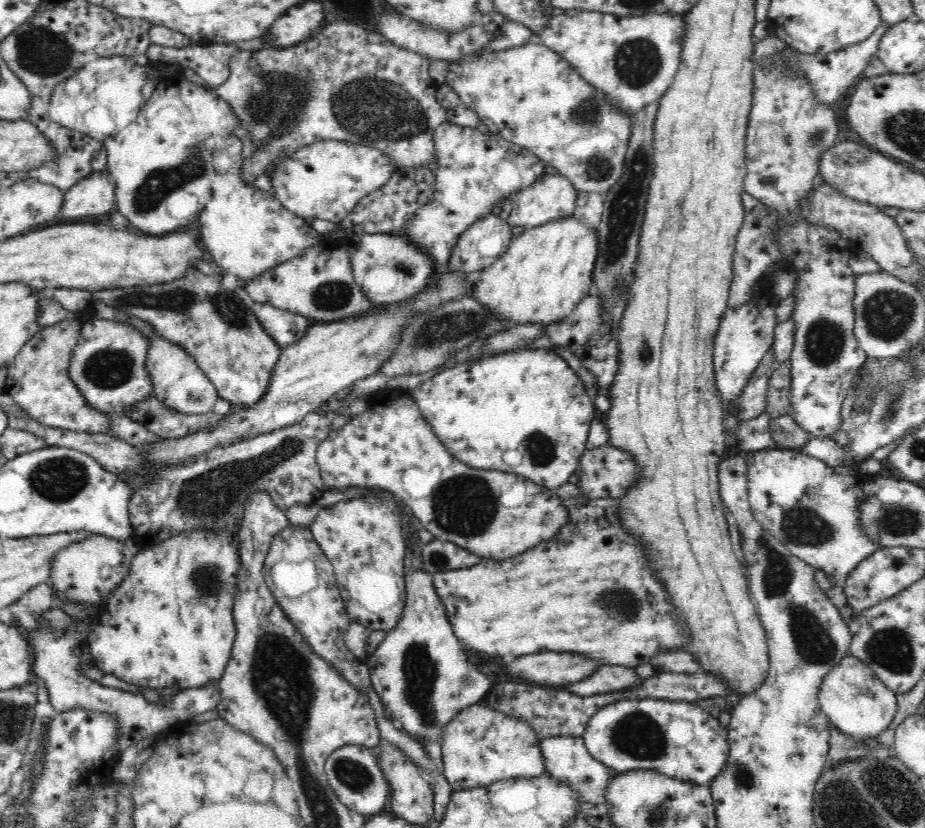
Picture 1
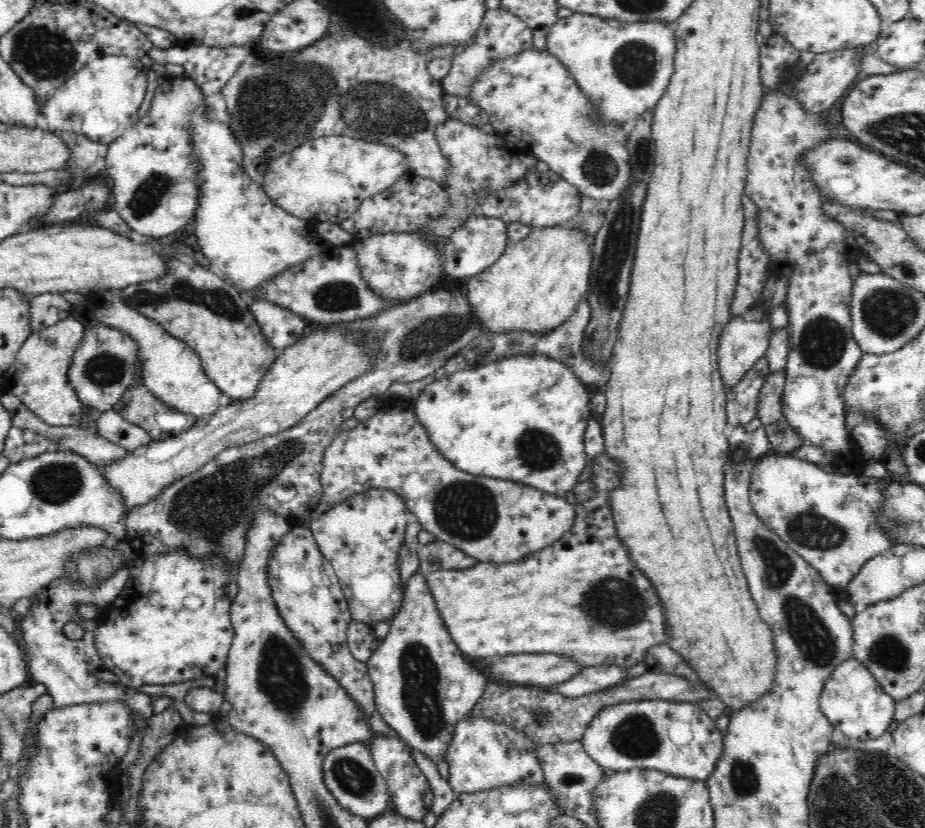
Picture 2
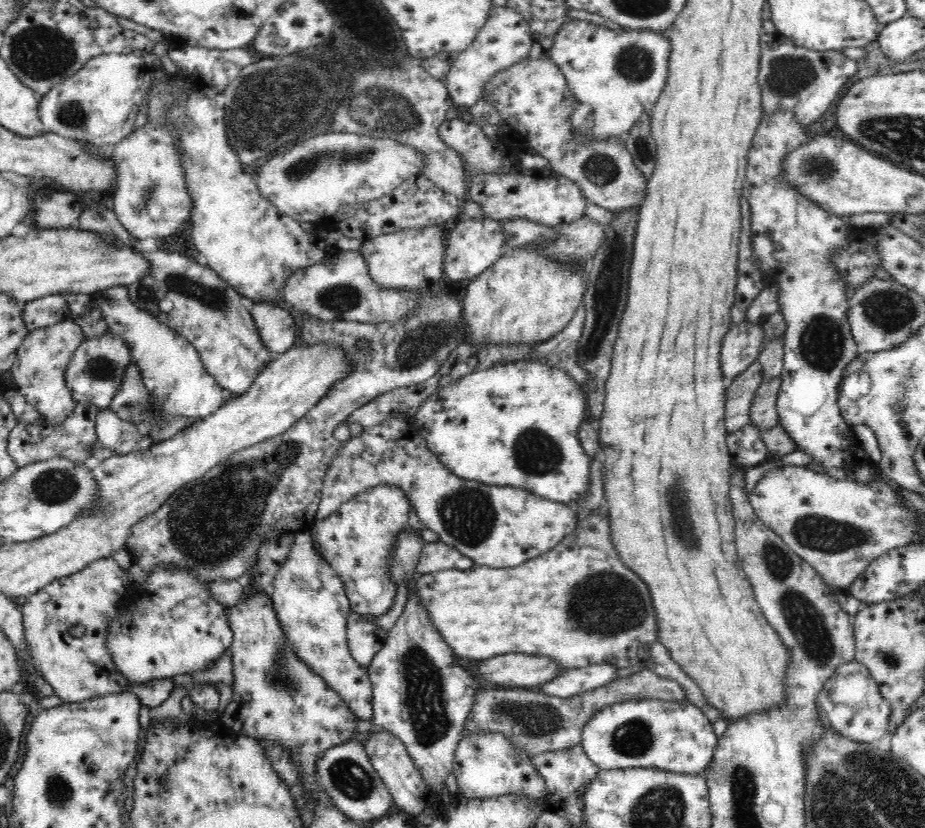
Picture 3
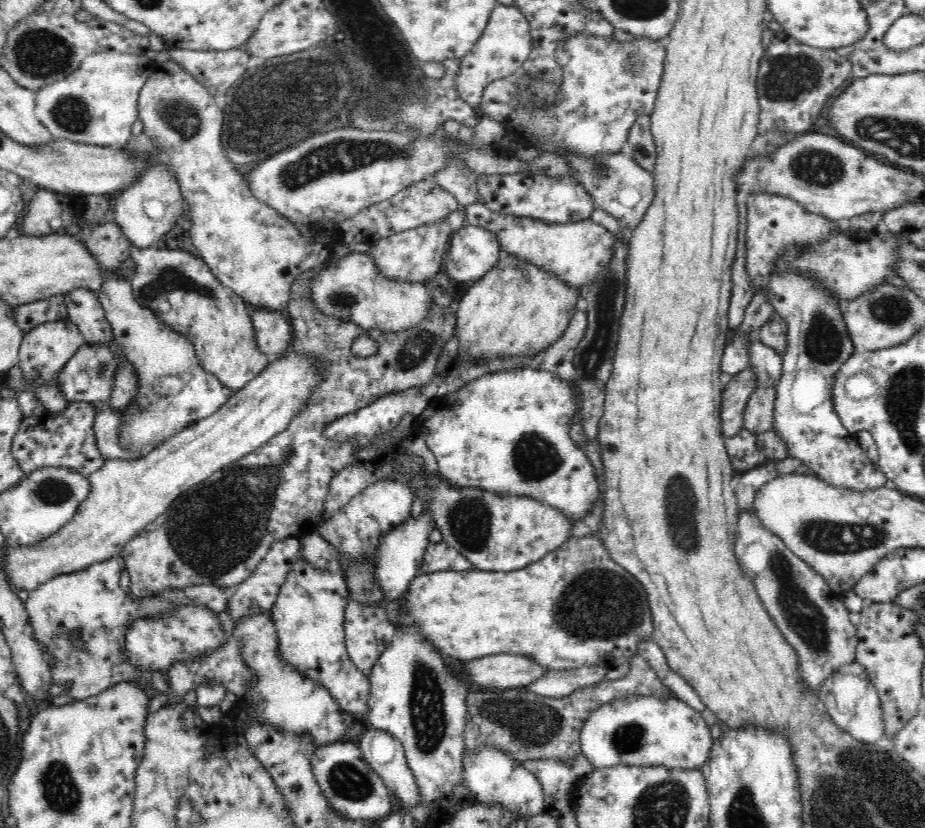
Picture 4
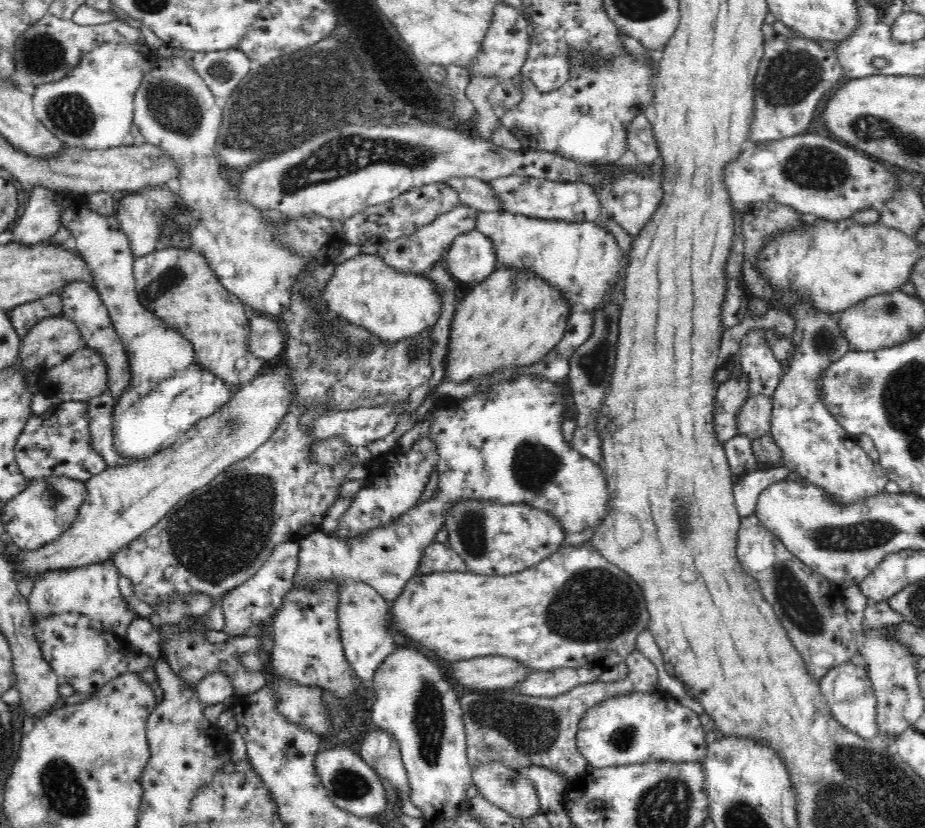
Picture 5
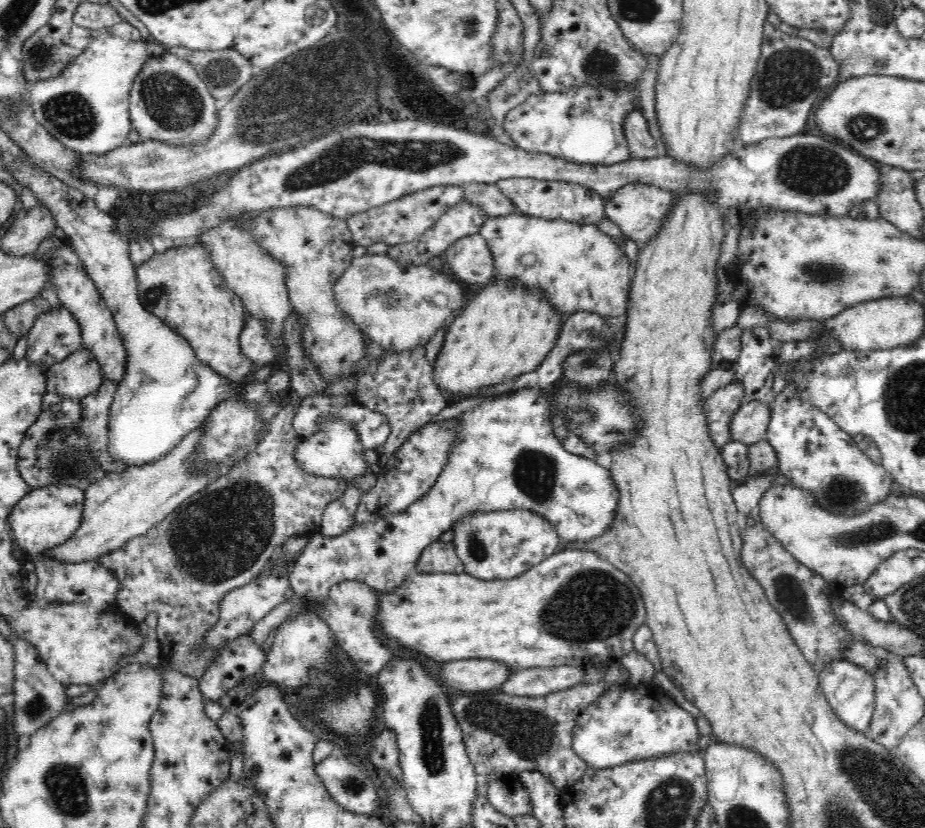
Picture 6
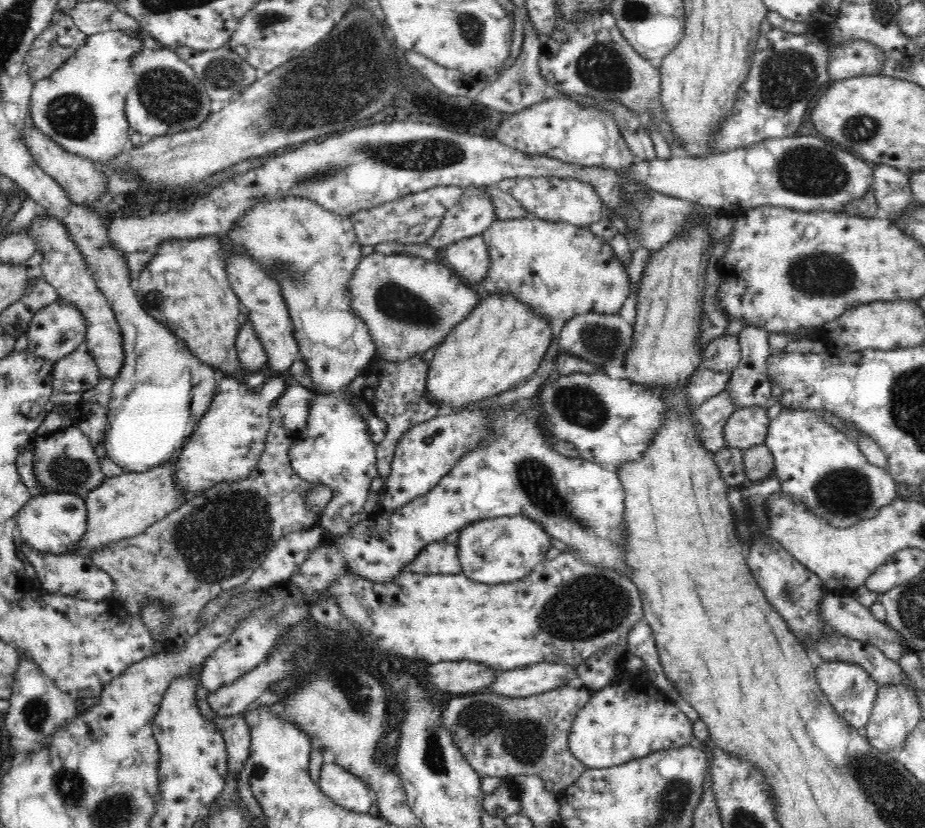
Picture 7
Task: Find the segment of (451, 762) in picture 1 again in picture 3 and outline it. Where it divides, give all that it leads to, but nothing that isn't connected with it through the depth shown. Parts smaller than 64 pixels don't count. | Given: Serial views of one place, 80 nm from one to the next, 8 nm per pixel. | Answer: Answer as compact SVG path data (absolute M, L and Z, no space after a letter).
M462 732L454 753L456 756L452 772L456 776L460 794L467 798L496 798L506 794L520 794L531 800L539 800L546 796L545 780L531 763L531 757L505 738L503 732Z

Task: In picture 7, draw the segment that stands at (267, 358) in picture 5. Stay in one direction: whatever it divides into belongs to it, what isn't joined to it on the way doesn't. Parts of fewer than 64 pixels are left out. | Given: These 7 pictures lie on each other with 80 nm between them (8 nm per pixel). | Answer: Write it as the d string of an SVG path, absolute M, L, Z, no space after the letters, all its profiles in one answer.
M250 321L245 323L237 332L235 347L240 366L244 371L248 370L253 374L266 368L266 351L255 334L253 324Z

